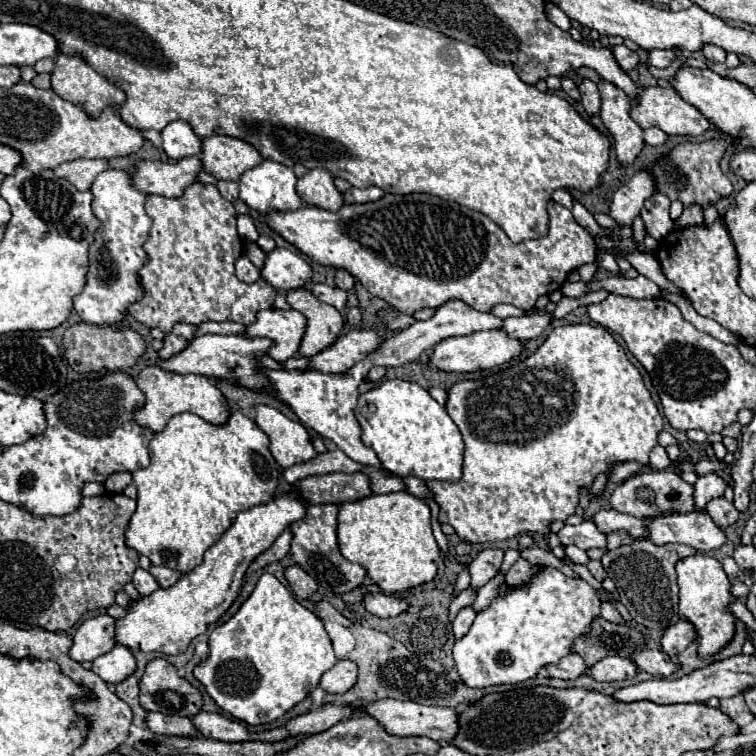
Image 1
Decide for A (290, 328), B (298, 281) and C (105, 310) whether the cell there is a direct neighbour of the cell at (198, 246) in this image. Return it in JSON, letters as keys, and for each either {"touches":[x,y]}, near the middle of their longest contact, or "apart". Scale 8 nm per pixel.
{"A":{"touches":[256,315]},"B":{"touches":[269,284]},"C":{"touches":[146,254]}}

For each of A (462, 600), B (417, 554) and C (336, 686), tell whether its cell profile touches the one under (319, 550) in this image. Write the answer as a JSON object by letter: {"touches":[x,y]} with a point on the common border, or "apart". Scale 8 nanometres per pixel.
{"A":"apart","B":{"touches":[341,552]},"C":"apart"}

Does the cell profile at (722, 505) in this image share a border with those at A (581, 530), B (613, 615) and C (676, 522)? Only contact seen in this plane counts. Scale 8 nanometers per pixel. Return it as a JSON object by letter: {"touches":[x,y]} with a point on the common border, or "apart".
{"A":"apart","B":"apart","C":{"touches":[713,520]}}

